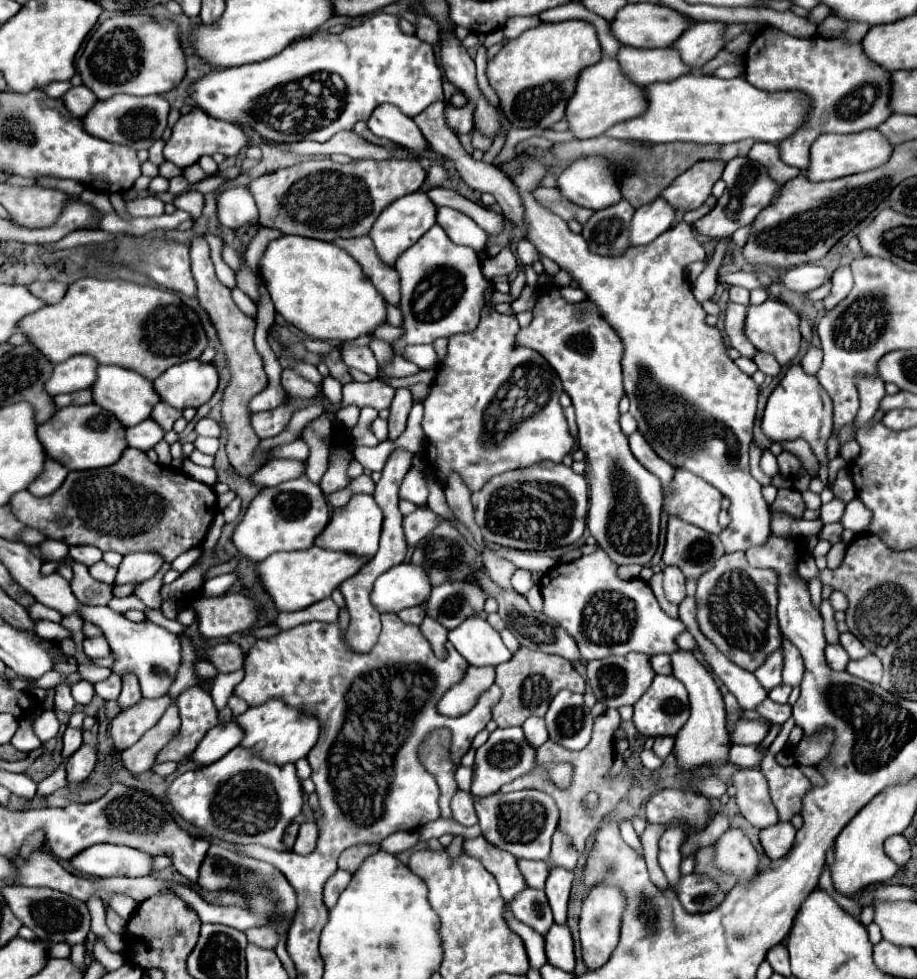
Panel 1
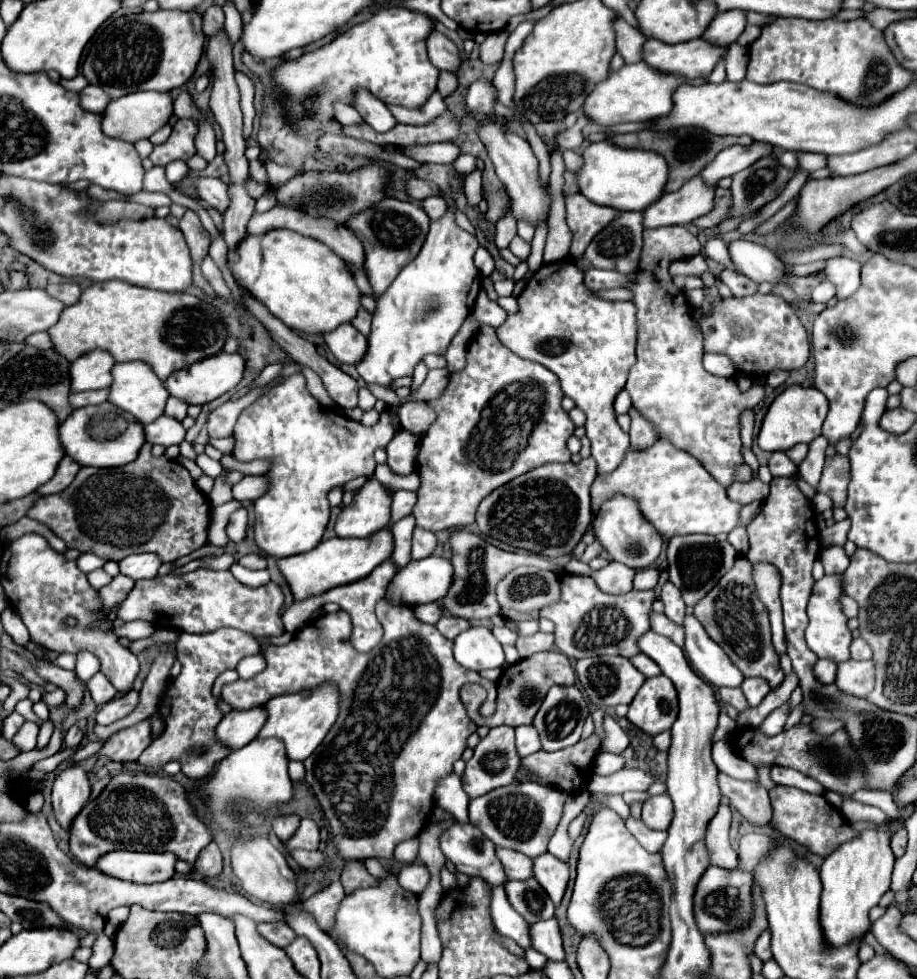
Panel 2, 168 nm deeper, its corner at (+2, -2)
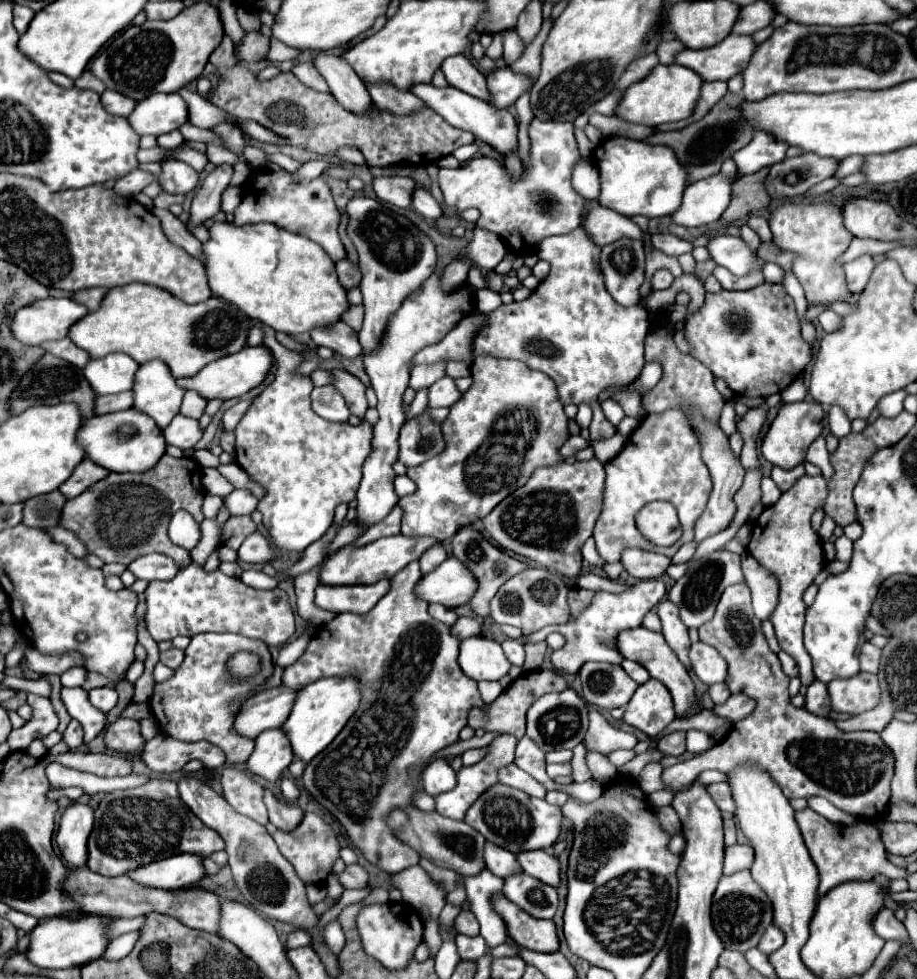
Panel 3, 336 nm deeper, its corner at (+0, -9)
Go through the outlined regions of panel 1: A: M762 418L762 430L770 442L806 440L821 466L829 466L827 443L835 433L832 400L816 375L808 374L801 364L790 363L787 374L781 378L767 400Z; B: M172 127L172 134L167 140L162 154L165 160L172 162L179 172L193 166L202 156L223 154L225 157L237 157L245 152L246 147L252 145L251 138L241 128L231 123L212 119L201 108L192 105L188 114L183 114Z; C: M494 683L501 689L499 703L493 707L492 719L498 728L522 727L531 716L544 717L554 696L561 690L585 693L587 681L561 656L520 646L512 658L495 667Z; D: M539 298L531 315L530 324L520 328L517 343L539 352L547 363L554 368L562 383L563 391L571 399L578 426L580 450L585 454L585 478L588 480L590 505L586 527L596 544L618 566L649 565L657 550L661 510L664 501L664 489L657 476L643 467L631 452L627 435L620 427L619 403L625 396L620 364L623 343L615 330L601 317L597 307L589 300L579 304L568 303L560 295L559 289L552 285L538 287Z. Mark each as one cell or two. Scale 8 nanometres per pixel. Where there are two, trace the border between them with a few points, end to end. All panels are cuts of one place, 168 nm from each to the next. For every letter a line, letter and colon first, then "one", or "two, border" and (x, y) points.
A: one
B: one
C: one
D: one

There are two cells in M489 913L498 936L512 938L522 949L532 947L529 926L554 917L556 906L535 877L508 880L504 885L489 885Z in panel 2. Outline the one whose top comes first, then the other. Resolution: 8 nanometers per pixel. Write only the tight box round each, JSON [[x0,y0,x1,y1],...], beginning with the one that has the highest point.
[[504,877,556,924],[489,885,532,949]]

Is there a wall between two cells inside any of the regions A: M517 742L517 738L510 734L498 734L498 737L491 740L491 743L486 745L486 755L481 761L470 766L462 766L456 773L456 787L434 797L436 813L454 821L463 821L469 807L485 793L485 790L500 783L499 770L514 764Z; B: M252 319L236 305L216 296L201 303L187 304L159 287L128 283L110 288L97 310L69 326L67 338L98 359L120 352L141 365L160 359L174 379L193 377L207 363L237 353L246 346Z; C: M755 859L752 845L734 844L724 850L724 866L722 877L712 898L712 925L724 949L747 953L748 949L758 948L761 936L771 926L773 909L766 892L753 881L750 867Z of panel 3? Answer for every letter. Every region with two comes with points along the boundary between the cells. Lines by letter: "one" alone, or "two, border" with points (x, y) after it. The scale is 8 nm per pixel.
A: one
B: one
C: two, border (749, 870), (743, 869), (728, 875), (722, 874)

